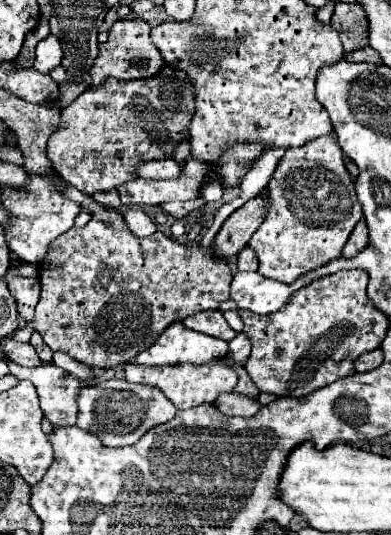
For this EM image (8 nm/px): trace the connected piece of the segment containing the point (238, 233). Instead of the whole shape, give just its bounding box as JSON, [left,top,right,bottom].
[213,198,269,260]

